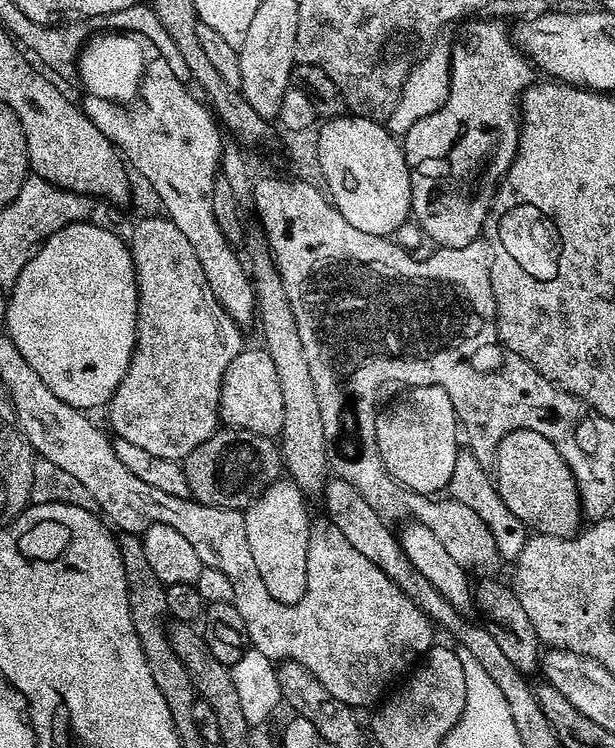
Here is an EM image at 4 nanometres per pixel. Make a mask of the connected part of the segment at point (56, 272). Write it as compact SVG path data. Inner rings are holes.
M97 222L71 224L37 247L18 282L8 292L8 309L2 318L18 354L30 362L34 374L46 382L62 402L81 410L103 409L130 366L136 345L138 286L131 247L116 232Z

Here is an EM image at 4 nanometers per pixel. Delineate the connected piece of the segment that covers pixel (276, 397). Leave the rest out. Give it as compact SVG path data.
M245 347L234 362L226 366L220 391L220 419L229 428L279 437L282 430L282 386L278 383L278 370L274 370L274 362L263 347Z

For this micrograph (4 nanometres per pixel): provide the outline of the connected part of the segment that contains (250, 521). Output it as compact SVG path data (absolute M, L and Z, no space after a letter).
M290 478L275 480L268 489L243 509L246 542L250 542L250 558L258 566L266 590L278 602L296 604L306 590L306 554L310 515L304 492Z

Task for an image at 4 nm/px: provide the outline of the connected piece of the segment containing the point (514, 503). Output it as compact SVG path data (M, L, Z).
M516 428L502 438L495 456L494 483L502 502L513 511L525 529L554 538L575 536L581 531L580 488L554 442L538 434L538 430Z

